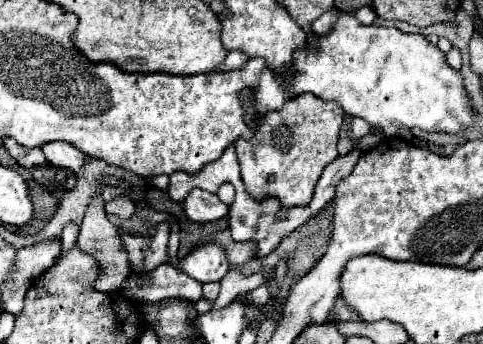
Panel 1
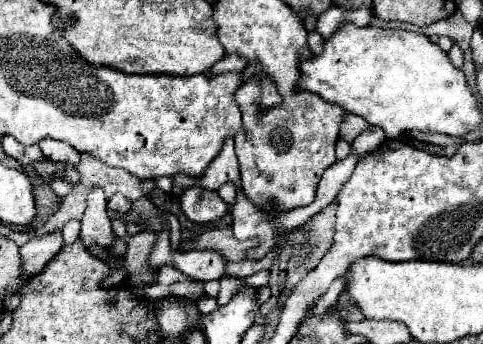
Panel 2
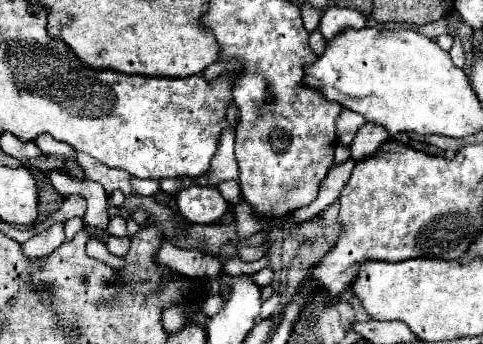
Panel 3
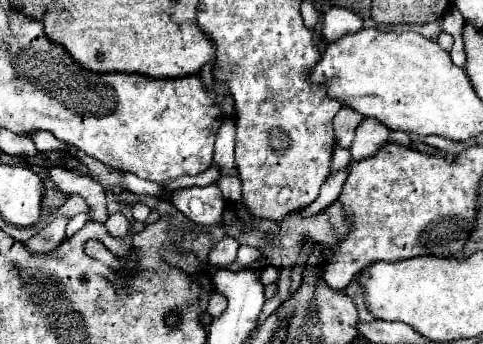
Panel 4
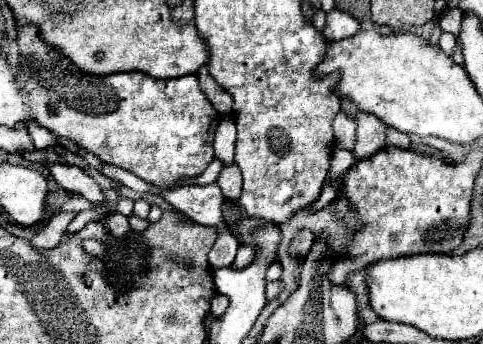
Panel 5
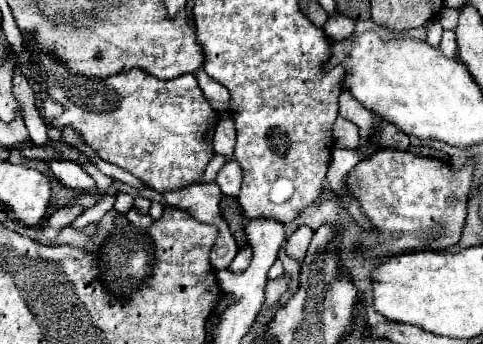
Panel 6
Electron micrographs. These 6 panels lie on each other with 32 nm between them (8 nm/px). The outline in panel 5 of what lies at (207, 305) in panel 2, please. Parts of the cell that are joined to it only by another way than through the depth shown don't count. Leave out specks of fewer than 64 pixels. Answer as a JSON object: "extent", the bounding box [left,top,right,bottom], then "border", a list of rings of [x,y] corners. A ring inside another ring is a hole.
{"extent":[210,294,229,317],"border":[[[216,294],[211,302],[210,313],[220,317],[229,305],[229,299],[225,295]]]}

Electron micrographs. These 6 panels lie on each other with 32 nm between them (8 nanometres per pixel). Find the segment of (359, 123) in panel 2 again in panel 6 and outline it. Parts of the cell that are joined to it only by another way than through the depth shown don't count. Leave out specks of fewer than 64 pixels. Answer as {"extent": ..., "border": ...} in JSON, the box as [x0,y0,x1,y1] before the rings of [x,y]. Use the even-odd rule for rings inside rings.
{"extent":[334,116,360,148],"border":[[[342,116],[336,118],[334,124],[334,140],[338,148],[356,148],[360,144],[360,132],[358,126]]]}

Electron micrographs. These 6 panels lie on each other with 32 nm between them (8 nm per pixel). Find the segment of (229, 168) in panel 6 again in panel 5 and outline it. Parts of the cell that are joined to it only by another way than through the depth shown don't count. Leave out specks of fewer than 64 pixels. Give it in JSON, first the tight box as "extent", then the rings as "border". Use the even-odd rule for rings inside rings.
{"extent":[218,164,242,200],"border":[[[226,164],[218,176],[218,186],[226,199],[238,200],[242,192],[242,172],[236,164]]]}

